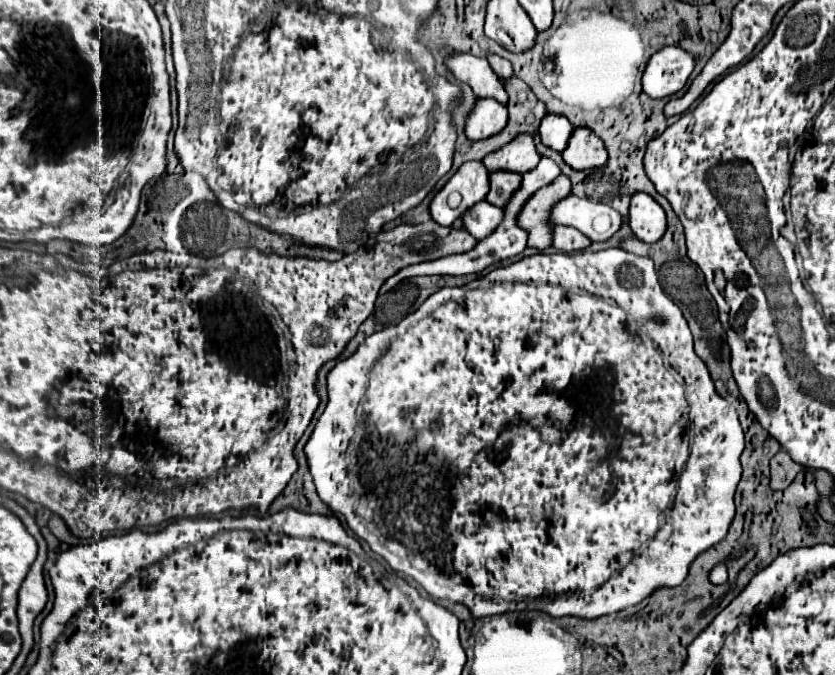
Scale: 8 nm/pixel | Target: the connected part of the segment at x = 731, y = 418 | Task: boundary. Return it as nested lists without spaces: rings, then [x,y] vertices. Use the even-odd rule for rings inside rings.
[[[623,249],[553,255],[537,253],[509,267],[493,269],[465,287],[443,287],[397,327],[385,327],[373,333],[351,357],[337,361],[327,373],[327,395],[327,407],[305,445],[307,465],[319,497],[331,511],[341,513],[353,533],[365,539],[371,551],[381,555],[395,571],[413,577],[433,597],[469,607],[473,617],[525,609],[527,601],[529,609],[547,609],[553,617],[575,615],[581,619],[595,619],[635,607],[657,587],[681,585],[691,561],[701,551],[723,541],[735,517],[733,495],[741,479],[739,455],[745,443],[737,411],[717,395],[705,363],[693,351],[693,337],[681,309],[659,285],[653,261]],[[667,505],[669,513],[667,519],[663,519],[661,509],[667,511]]]

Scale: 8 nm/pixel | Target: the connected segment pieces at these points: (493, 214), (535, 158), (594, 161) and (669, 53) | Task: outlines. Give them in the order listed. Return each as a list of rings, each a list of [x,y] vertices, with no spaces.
[[[483,201],[475,205],[471,211],[467,211],[467,215],[463,215],[465,229],[477,239],[485,239],[499,227],[499,223],[503,221],[503,215],[505,215],[503,209],[491,207],[491,203]]]
[[[519,135],[515,143],[509,143],[507,147],[501,147],[499,151],[487,155],[483,159],[485,167],[489,171],[513,171],[513,173],[527,173],[535,169],[541,155],[535,149],[535,143],[529,135]]]
[[[575,129],[567,151],[563,151],[563,161],[575,171],[601,169],[607,165],[607,149],[591,129]]]
[[[665,47],[649,59],[643,73],[643,91],[653,99],[671,97],[685,87],[693,67],[693,55],[679,47]]]

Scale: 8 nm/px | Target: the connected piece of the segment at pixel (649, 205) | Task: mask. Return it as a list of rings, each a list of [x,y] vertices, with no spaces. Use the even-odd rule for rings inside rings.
[[[635,193],[629,209],[629,225],[641,241],[655,243],[667,229],[667,217],[663,207],[653,197],[647,193]]]

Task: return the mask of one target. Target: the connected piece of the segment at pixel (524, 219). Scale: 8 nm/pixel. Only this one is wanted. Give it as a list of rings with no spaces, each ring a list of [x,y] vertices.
[[[561,175],[559,179],[555,179],[555,183],[539,189],[527,201],[527,205],[523,207],[519,215],[519,227],[523,227],[529,233],[527,247],[545,251],[553,245],[555,223],[551,223],[549,215],[551,215],[553,205],[569,195],[571,195],[571,181],[565,175]]]

